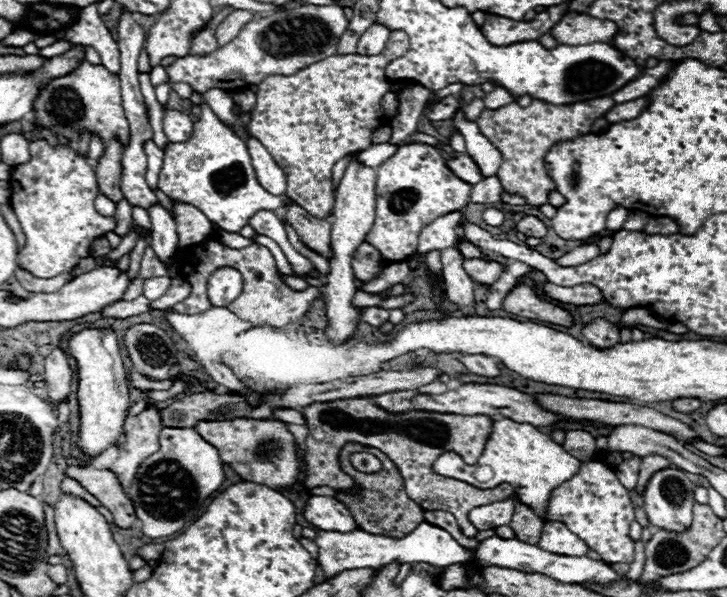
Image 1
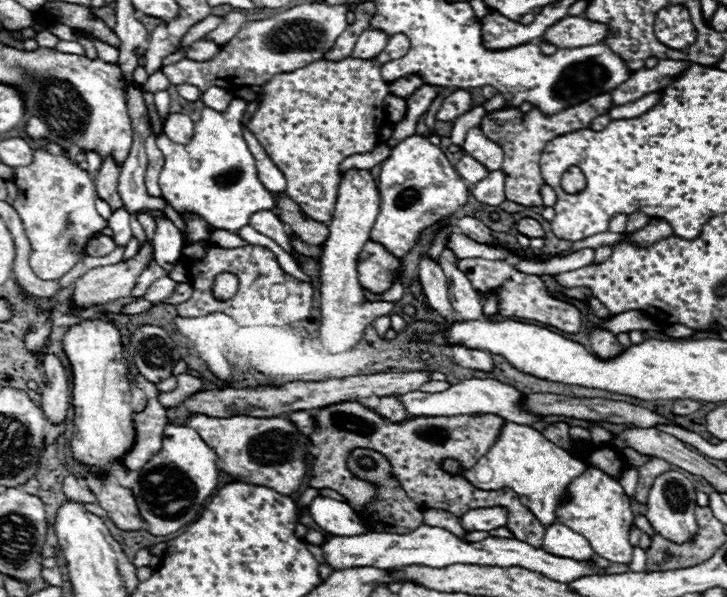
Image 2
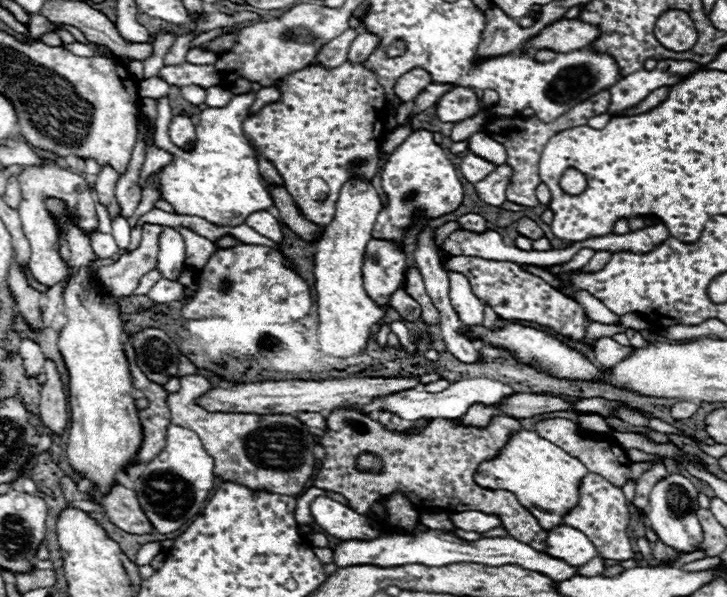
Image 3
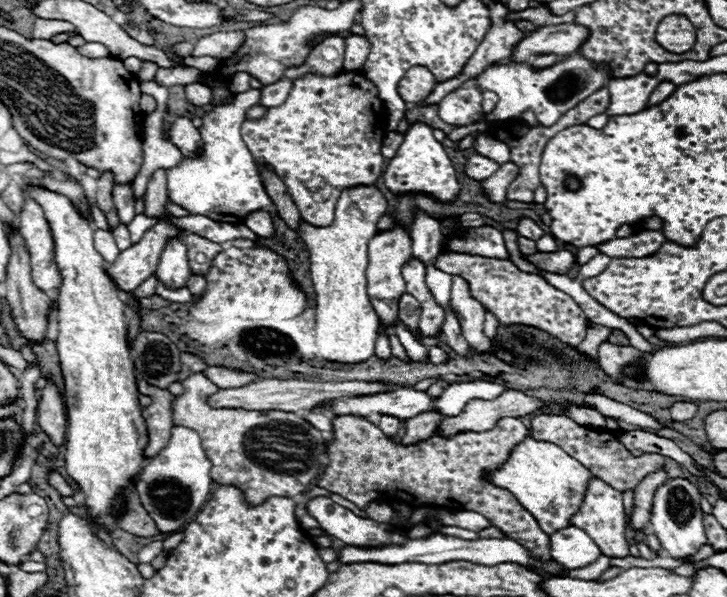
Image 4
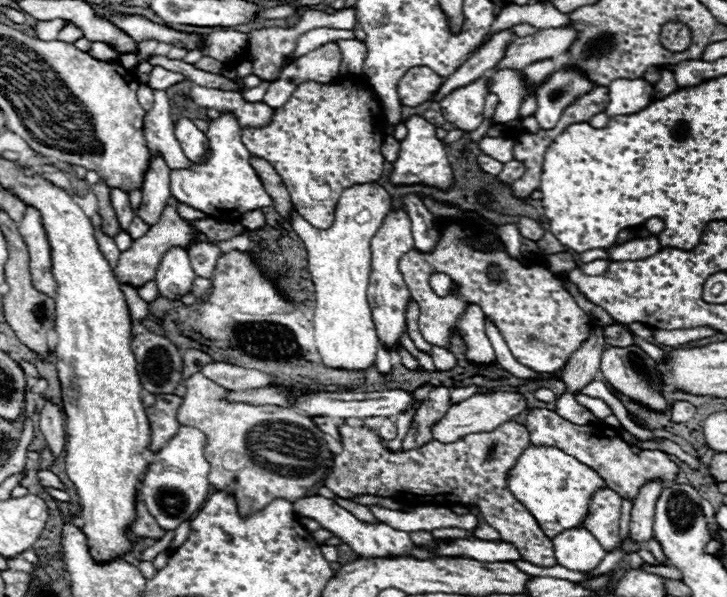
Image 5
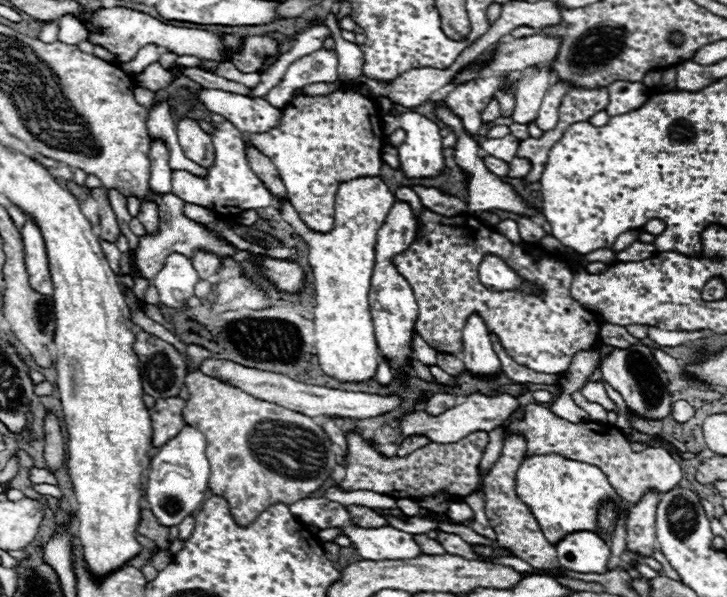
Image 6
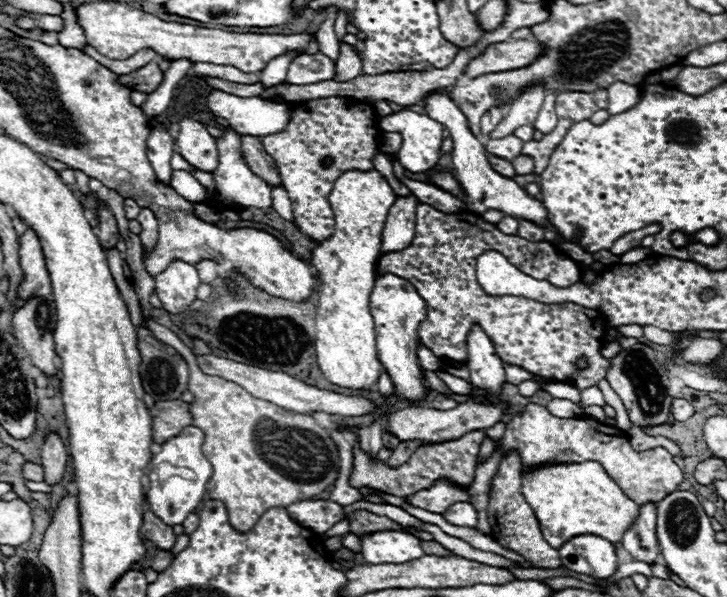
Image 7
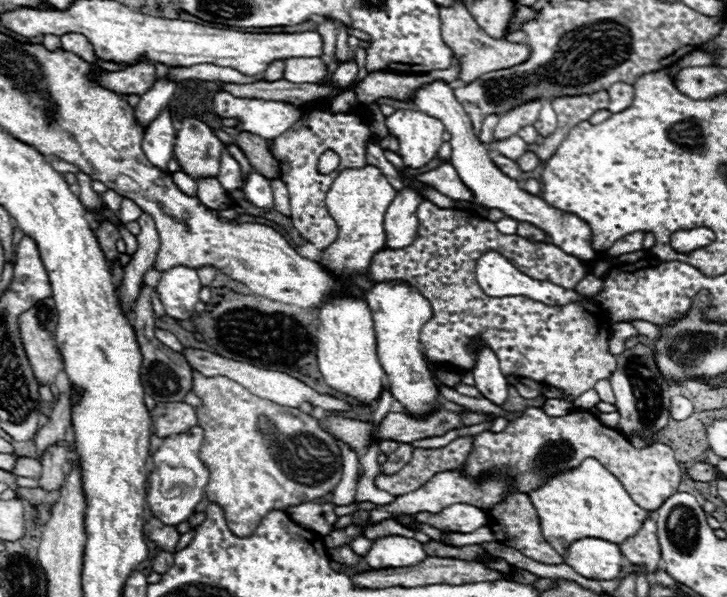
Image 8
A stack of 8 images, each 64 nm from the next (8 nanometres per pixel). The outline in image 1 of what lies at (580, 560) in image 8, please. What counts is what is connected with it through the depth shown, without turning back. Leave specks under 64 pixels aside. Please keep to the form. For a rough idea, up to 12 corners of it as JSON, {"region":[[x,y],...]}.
{"region":[[546,520],[538,546],[560,556],[586,556],[588,546],[562,522]]}

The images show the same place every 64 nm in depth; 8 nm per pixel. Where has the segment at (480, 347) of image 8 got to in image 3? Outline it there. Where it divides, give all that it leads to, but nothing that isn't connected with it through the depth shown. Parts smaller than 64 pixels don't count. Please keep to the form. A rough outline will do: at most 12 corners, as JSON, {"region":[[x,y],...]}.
{"region":[[460,272],[450,276],[450,302],[464,326],[482,324],[484,302]]}

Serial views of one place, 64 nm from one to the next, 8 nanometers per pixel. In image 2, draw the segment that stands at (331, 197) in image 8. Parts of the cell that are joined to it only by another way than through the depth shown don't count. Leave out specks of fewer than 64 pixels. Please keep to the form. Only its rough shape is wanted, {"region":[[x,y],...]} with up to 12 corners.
{"region":[[370,170],[338,186],[320,252],[320,340],[356,346],[394,302],[368,302],[358,254],[378,216]]}

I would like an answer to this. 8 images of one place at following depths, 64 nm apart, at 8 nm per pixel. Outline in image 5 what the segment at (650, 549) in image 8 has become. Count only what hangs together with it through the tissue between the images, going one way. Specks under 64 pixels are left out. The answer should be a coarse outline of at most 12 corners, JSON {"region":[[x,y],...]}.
{"region":[[650,480],[632,506],[634,542],[654,538],[654,506],[666,482]]}

